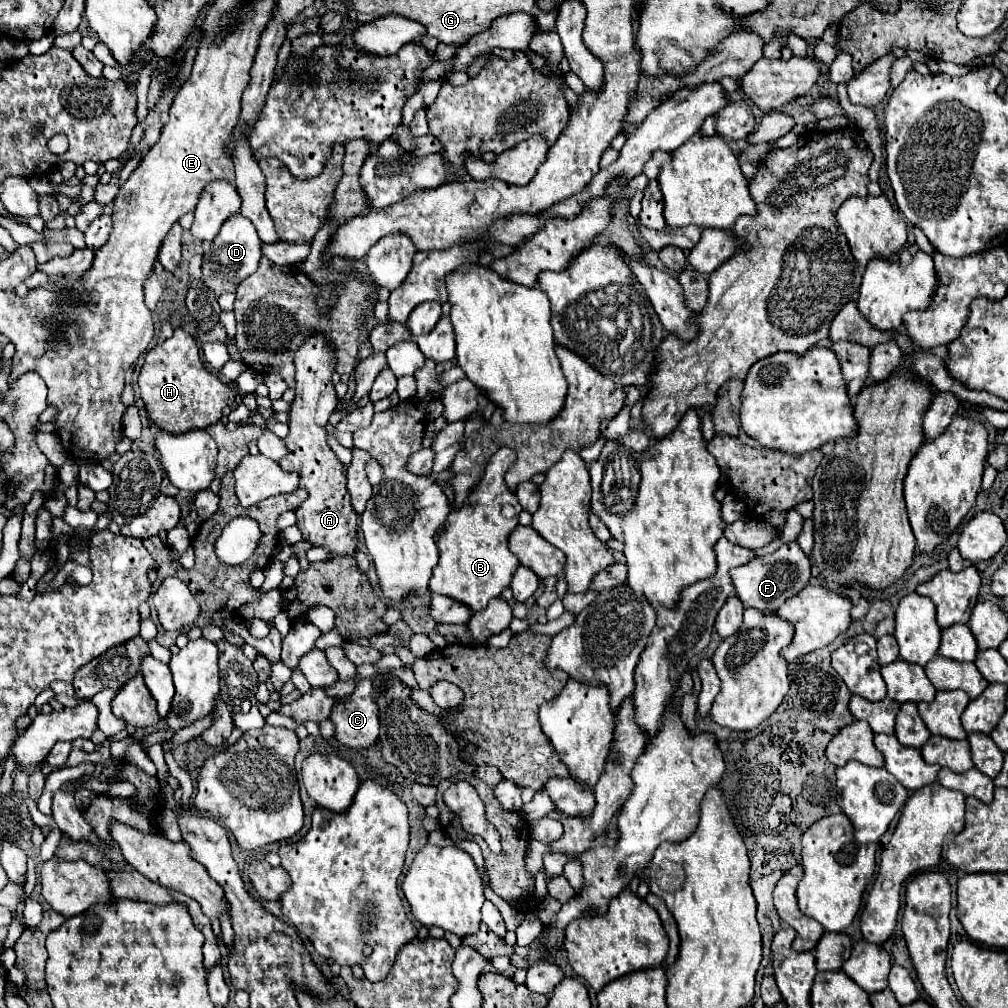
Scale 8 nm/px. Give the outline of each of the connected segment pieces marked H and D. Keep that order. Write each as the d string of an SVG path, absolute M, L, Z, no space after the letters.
M176 328L172 338L156 344L146 354L144 366L138 374L138 388L148 420L168 434L208 428L222 418L224 408L232 406L236 396L236 392L230 390L216 374L206 370L196 340L182 328Z
M236 214L222 226L218 236L212 240L212 246L208 252L204 252L204 264L202 264L202 282L206 288L210 288L216 296L226 294L226 292L236 292L238 284L248 278L250 274L256 272L258 260L262 258L262 248L260 248L260 238L254 226L250 226L248 218L242 218Z

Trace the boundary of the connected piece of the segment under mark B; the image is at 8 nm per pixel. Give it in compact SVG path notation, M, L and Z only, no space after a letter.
M500 448L490 458L480 484L468 494L462 508L448 514L446 526L438 536L440 562L430 578L430 590L466 604L472 612L484 610L492 598L500 598L520 566L520 560L508 550L508 536L518 526L522 506L504 482L504 474L514 460L514 450Z

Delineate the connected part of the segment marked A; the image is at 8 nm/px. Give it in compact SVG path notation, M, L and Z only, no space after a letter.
M322 336L310 338L296 352L296 398L290 406L290 434L284 438L288 454L278 462L282 470L296 472L300 476L300 486L308 490L308 498L300 508L296 508L296 526L304 534L304 540L312 546L320 546L332 552L332 556L354 556L358 550L358 514L350 506L350 494L346 488L346 468L336 458L336 454L326 444L326 424L334 408L338 406L338 398L332 386L334 374L334 352L326 346Z

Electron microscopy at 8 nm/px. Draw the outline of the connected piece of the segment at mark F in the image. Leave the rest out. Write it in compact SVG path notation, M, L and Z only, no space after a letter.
M788 542L782 544L774 554L756 556L748 564L732 568L730 578L744 608L756 608L762 614L774 614L788 598L792 598L806 586L806 582L810 580L810 560L802 552L798 542Z

